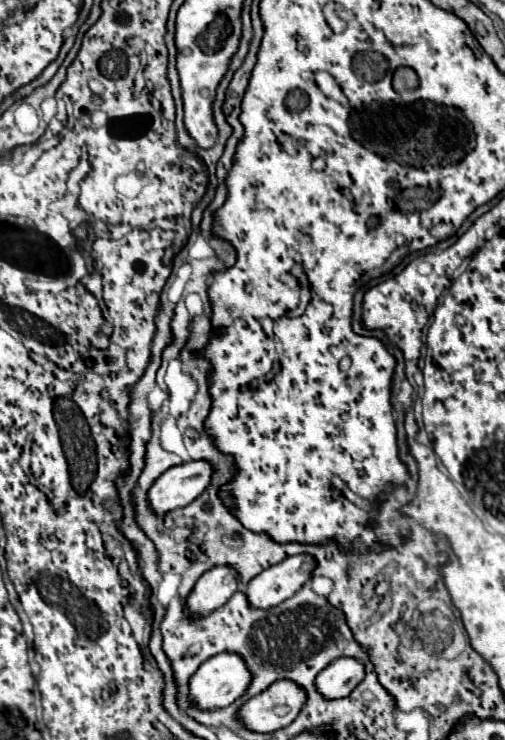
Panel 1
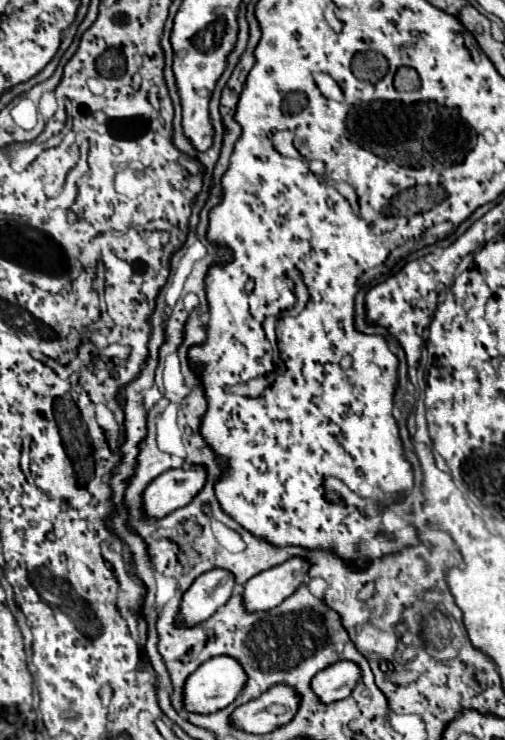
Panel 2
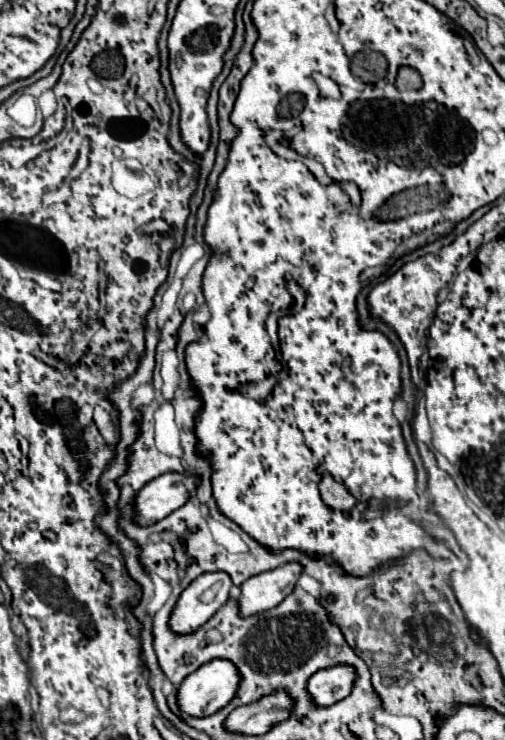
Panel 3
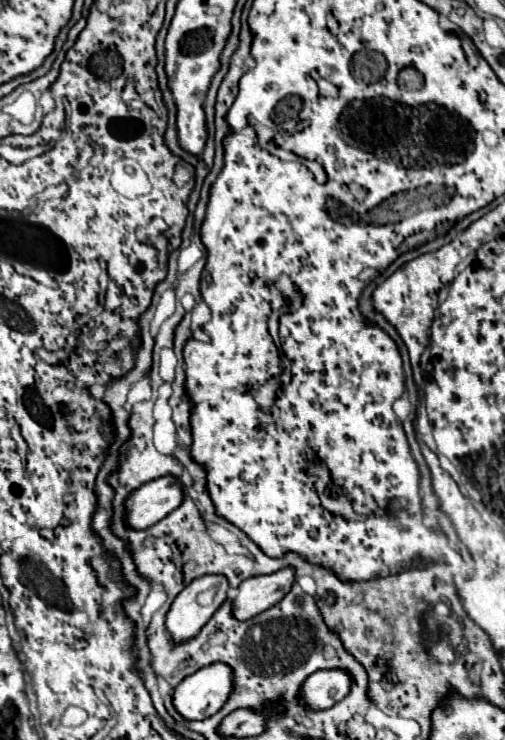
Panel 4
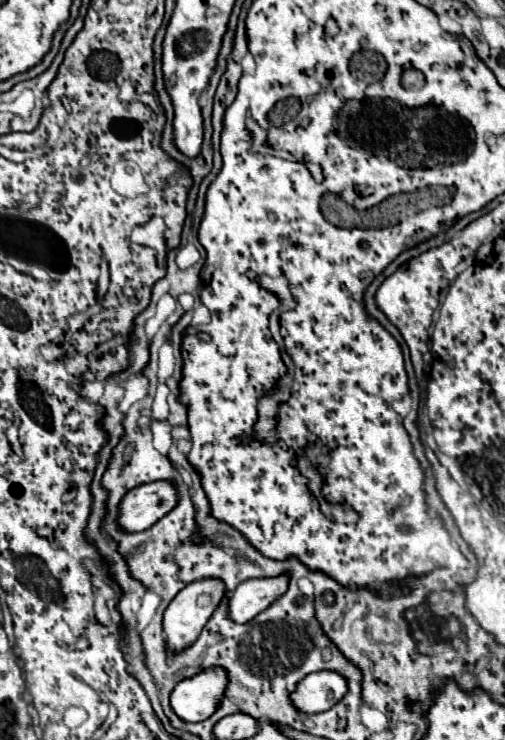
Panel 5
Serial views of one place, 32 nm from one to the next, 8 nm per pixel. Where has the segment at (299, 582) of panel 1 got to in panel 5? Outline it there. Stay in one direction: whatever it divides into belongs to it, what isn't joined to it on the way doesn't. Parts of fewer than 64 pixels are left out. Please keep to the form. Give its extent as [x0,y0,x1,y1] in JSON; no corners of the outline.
[230,572,290,624]

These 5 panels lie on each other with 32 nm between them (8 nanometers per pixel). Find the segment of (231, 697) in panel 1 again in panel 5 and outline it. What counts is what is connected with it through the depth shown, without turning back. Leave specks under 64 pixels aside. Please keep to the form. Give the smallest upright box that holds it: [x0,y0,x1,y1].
[170,668,228,722]

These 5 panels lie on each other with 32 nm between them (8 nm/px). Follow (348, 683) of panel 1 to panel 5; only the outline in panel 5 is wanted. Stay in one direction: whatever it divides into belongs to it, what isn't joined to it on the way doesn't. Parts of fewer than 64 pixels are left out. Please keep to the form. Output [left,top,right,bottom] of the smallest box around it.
[292,672,348,714]

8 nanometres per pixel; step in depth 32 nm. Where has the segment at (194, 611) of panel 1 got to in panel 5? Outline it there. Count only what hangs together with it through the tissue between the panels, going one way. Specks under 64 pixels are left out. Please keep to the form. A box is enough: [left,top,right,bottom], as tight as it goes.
[164,580,224,652]

